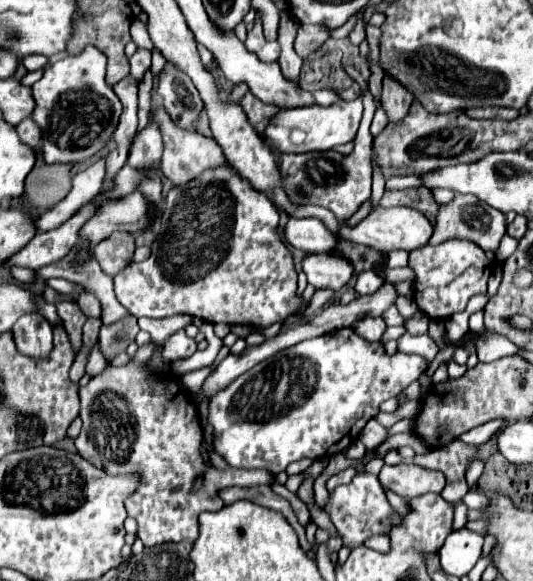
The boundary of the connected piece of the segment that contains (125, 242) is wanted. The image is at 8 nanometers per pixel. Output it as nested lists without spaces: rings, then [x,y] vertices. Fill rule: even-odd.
[[[113,233],[113,237],[107,237],[105,241],[95,245],[95,257],[101,265],[101,269],[107,275],[121,273],[135,251],[135,239],[131,233]]]

